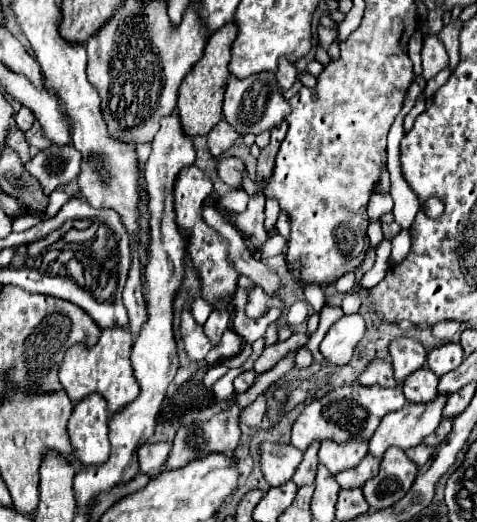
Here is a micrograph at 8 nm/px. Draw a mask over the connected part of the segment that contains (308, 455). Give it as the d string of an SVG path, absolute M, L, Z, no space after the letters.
M316 441L316 443L312 443L312 445L306 449L306 453L304 453L304 461L302 461L302 465L296 469L296 473L294 473L292 481L294 481L298 487L304 487L304 485L314 483L316 467L318 467L318 457L316 457L318 447L320 447L320 445L318 445L318 441Z

